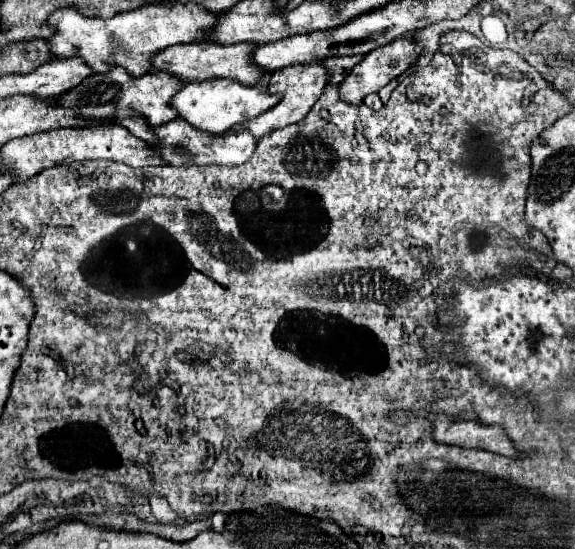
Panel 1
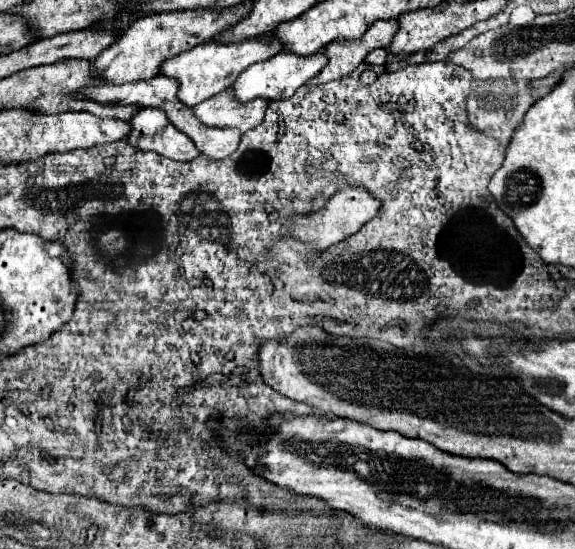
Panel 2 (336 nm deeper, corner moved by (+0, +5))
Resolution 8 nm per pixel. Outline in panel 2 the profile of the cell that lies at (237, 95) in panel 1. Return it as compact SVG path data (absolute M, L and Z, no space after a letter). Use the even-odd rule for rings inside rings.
M320 50L320 54L312 54L312 58L296 58L296 54L280 52L274 58L268 58L260 64L250 66L244 74L240 74L240 78L234 82L232 88L240 102L250 102L252 98L284 100L284 98L290 98L296 92L296 88L300 88L310 78L314 78L326 62L328 62L328 58L324 58L324 50Z

